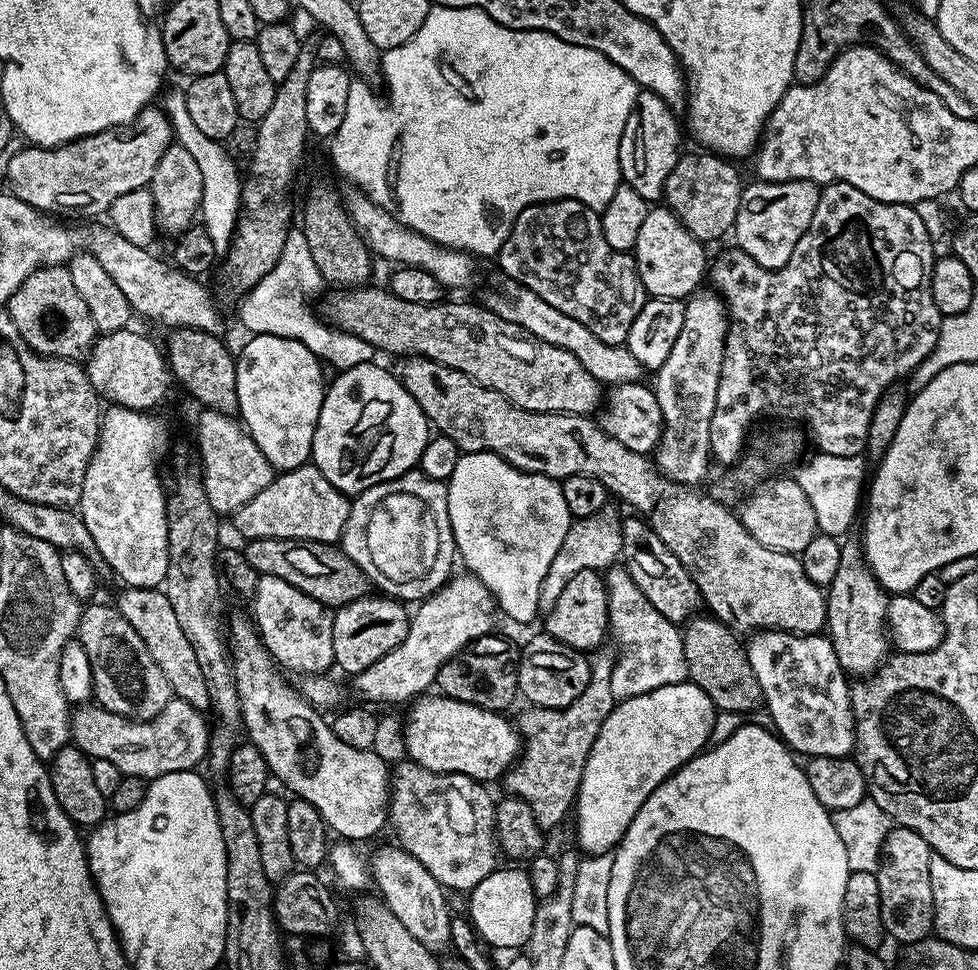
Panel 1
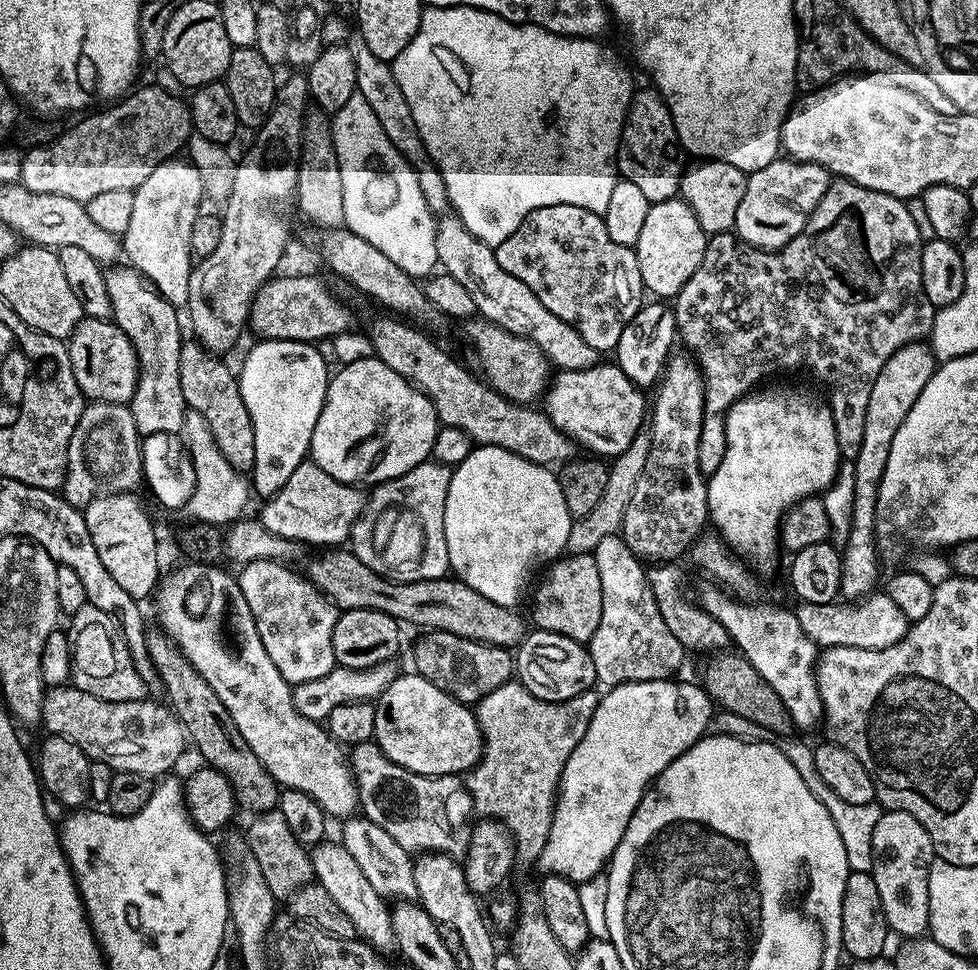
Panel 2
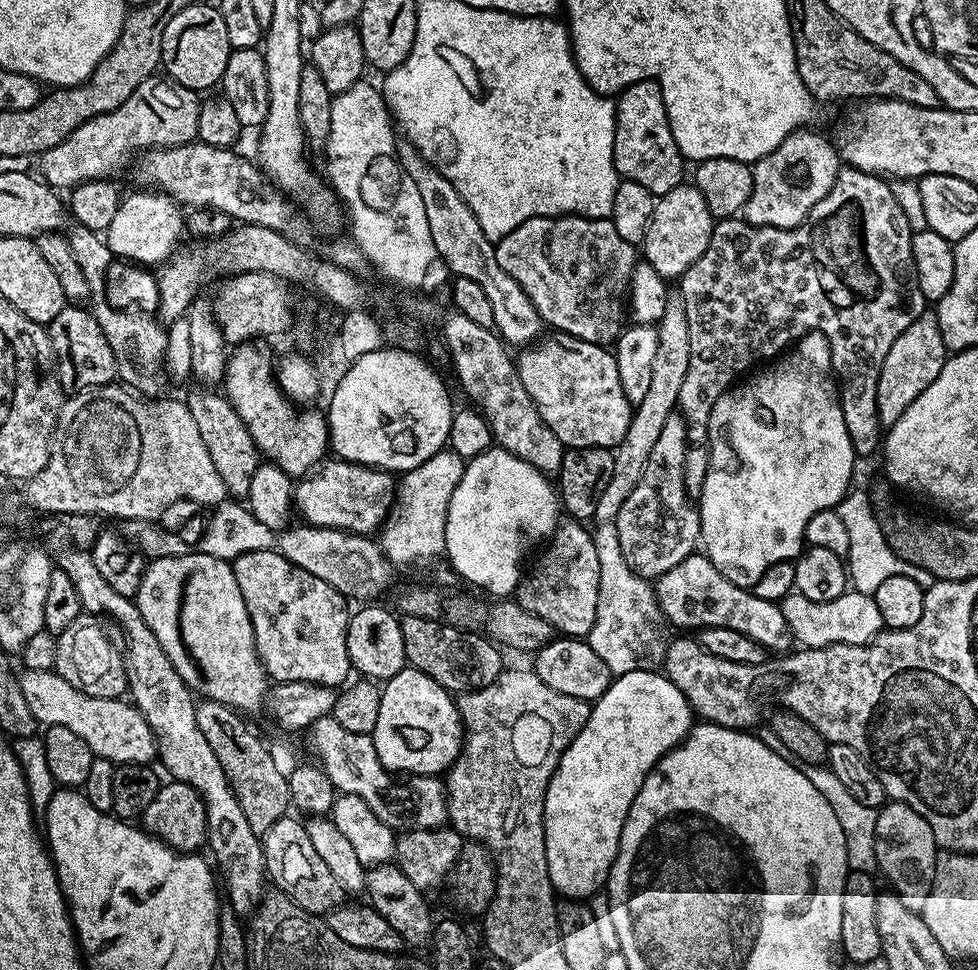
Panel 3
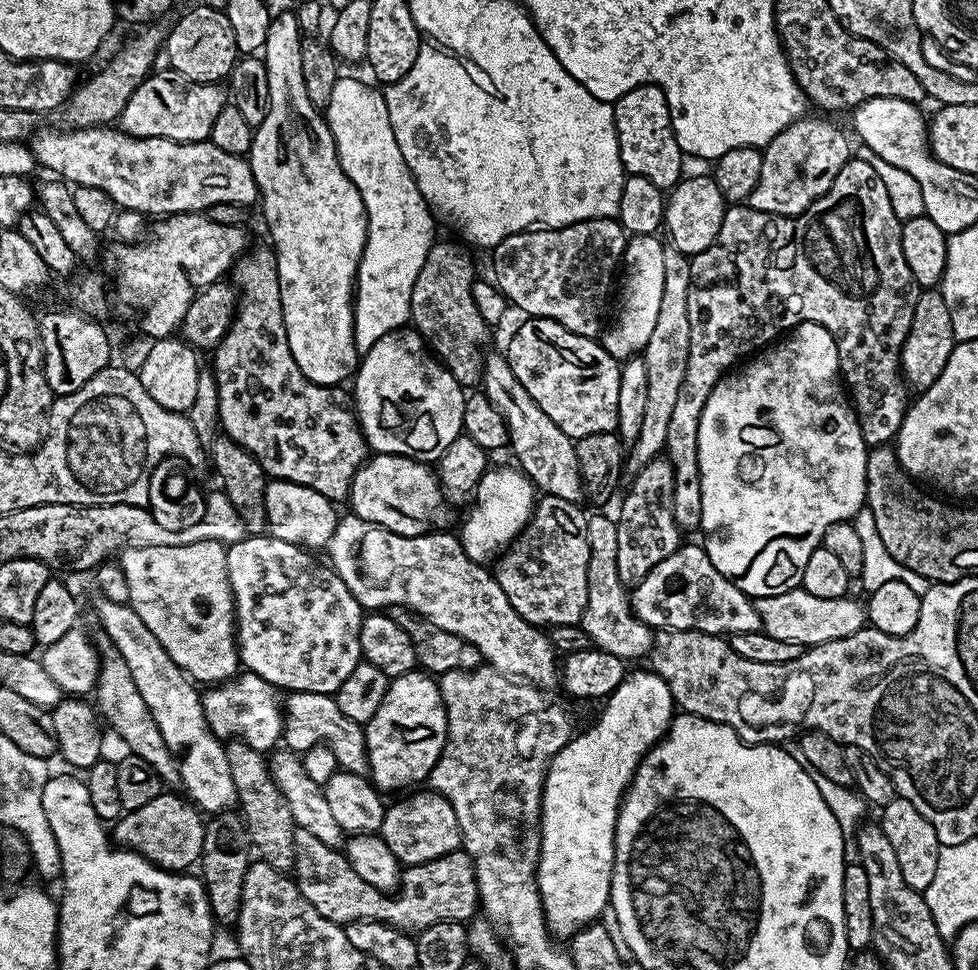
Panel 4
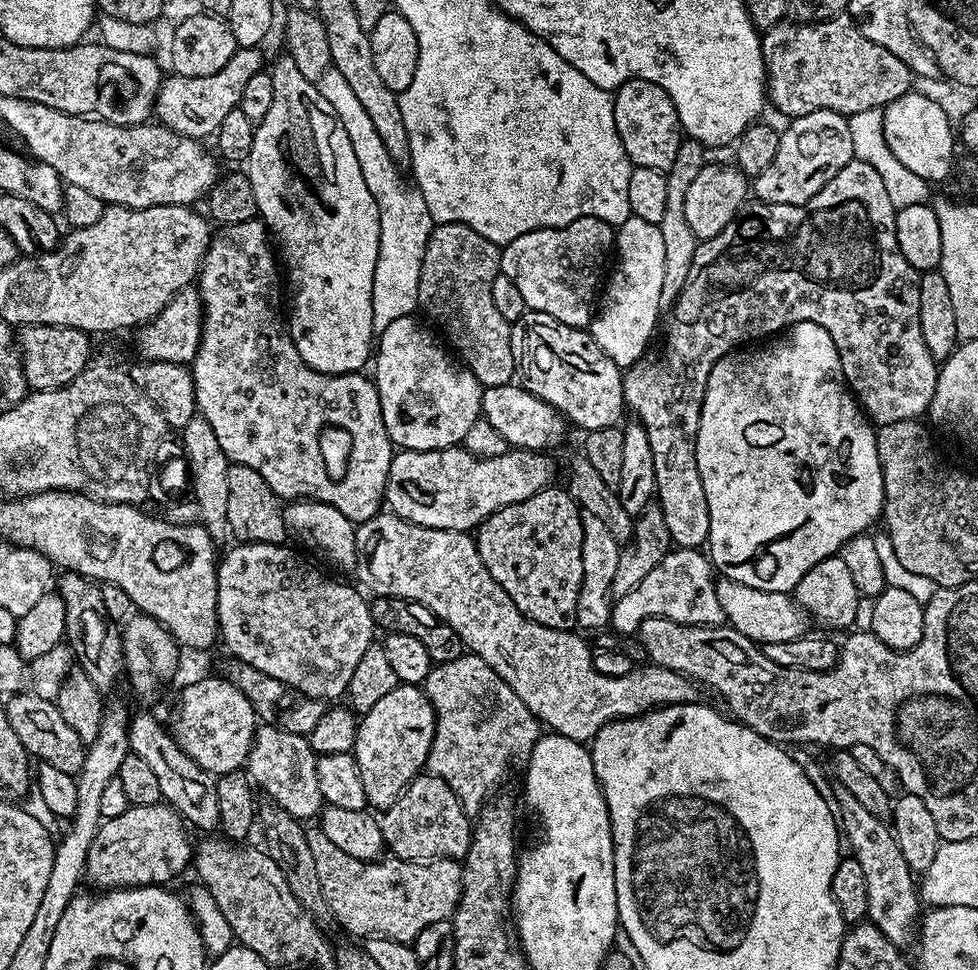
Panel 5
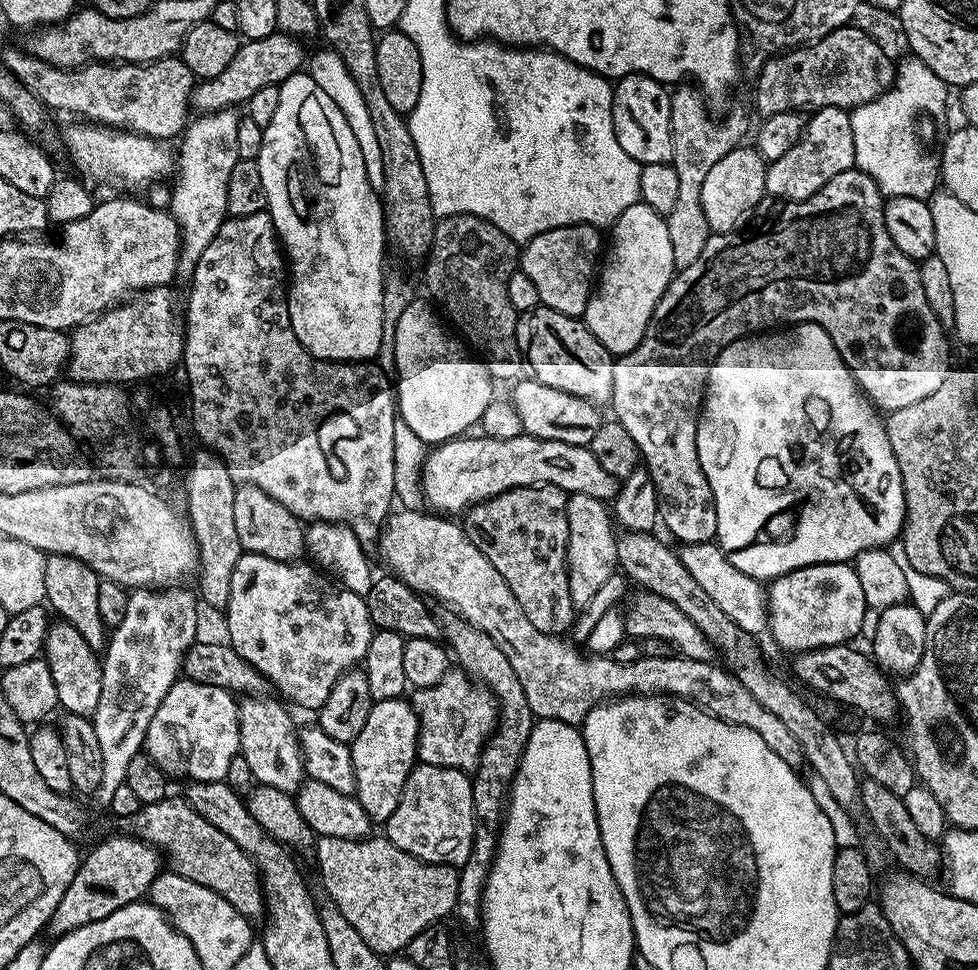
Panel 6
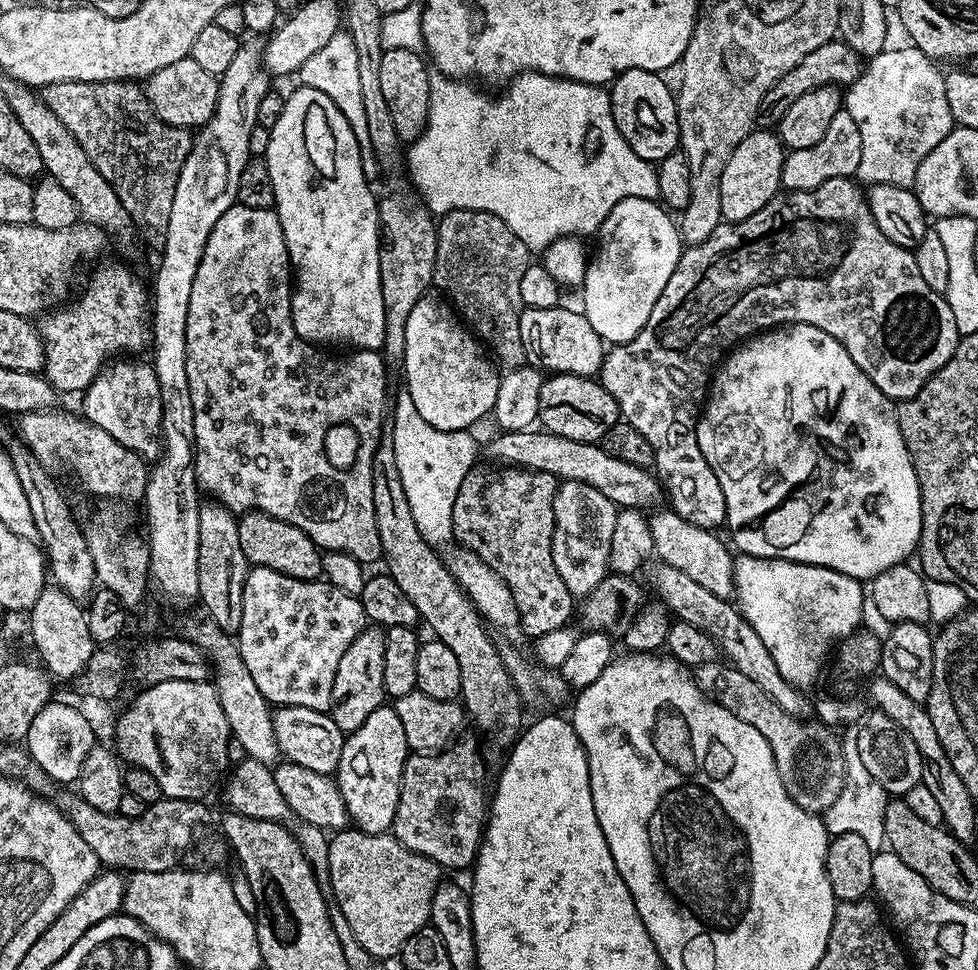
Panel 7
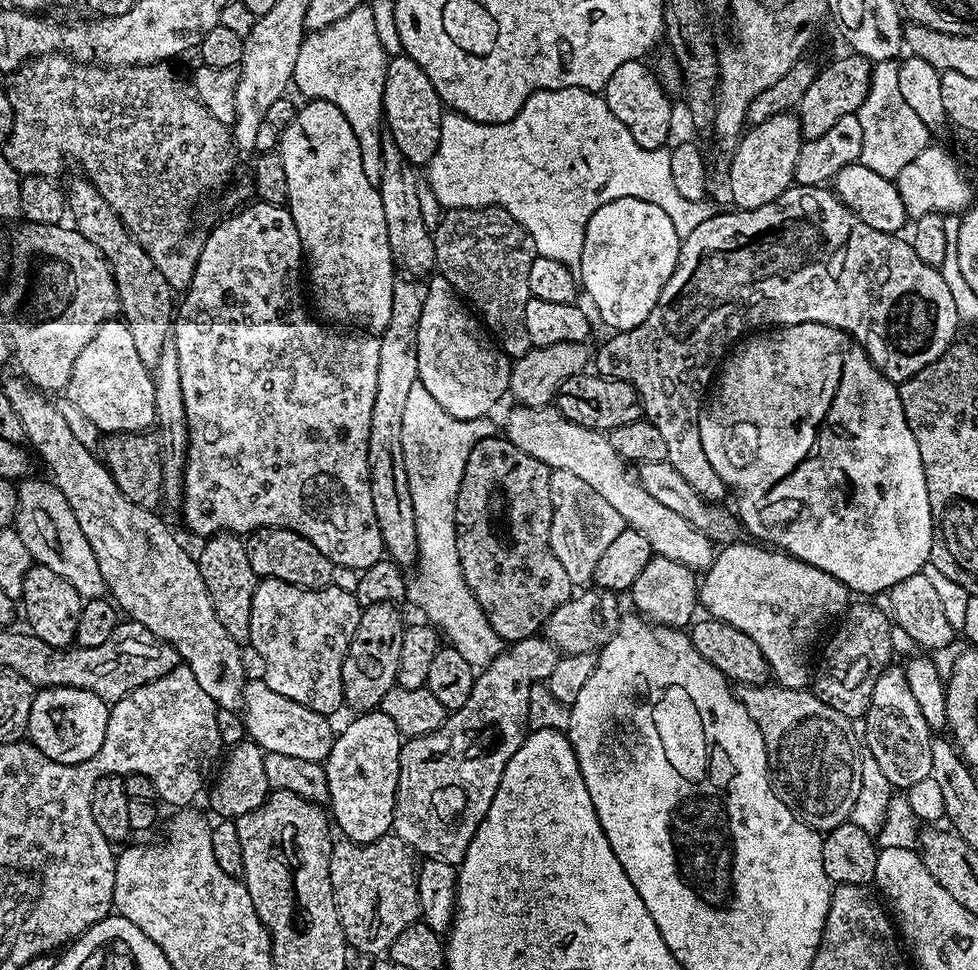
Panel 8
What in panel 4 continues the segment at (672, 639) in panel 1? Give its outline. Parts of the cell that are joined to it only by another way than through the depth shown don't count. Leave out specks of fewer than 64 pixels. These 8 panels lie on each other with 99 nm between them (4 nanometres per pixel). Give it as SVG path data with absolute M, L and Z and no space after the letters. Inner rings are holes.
M588 516L586 538L590 538L590 570L586 590L586 610L580 627L602 652L614 654L625 662L640 660L649 655L654 639L653 629L632 613L629 589L618 578L618 530L616 520L608 516Z

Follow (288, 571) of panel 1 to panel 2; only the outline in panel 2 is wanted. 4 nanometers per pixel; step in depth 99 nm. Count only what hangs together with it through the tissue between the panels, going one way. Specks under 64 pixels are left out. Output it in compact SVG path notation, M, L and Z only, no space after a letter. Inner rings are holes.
M344 546L320 550L312 561L307 561L306 575L323 596L327 596L340 610L378 610L390 614L401 625L413 624L420 630L449 632L462 638L493 644L499 648L515 649L525 638L526 627L516 608L498 606L490 598L470 590L462 581L451 575L430 578L422 582L394 582L378 574Z

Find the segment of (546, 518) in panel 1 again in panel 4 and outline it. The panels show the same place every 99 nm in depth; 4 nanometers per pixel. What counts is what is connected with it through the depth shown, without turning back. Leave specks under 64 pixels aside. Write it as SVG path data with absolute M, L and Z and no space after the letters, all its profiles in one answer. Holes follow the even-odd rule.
M489 467L482 479L476 484L471 497L472 509L464 516L458 535L460 544L475 564L487 565L488 560L495 561L504 549L523 532L532 516L532 510L538 499L538 489L519 467Z

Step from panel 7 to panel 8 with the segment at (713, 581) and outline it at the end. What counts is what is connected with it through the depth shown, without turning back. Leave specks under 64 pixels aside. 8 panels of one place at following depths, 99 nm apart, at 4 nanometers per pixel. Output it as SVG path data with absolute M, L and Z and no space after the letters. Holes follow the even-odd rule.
M513 407L508 416L508 432L506 439L518 450L530 454L530 458L538 458L547 468L565 468L570 474L578 474L586 486L593 488L597 494L602 494L618 514L622 514L625 525L634 529L646 542L650 542L653 553L665 556L674 562L680 562L690 567L697 574L711 567L716 557L717 549L714 541L702 534L682 514L674 514L674 510L662 506L654 494L650 494L640 483L637 473L614 450L607 435L597 432L595 428L578 426L578 422L570 422L555 407L526 408ZM629 468L629 469L628 469ZM632 470L632 472L631 472Z

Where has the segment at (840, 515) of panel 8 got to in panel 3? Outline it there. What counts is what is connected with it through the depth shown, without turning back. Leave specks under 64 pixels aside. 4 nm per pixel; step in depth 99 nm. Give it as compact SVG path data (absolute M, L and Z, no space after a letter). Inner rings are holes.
M807 332L805 336L795 341L777 359L767 366L761 367L753 380L737 383L723 392L714 402L714 410L710 410L710 426L708 427L708 445L710 446L710 470L706 474L706 482L702 486L702 494L698 497L700 510L700 540L703 551L712 565L723 574L734 586L754 594L758 598L779 601L794 588L794 562L800 559L800 553L805 551L804 528L818 514L827 508L836 508L840 501L848 495L853 487L852 471L856 468L858 457L850 442L850 434L846 430L846 418L842 414L838 380L832 370L832 355L828 340L820 332Z

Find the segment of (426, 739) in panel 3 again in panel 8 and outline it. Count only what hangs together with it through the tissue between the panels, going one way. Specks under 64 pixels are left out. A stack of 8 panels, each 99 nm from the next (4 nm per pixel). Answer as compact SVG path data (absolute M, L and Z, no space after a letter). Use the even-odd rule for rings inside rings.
M382 711L365 712L352 719L356 720L350 721L341 732L339 729L338 735L333 739L328 759L323 761L328 783L327 803L332 804L330 816L343 839L353 840L356 844L369 844L392 832L402 737L398 726L394 726L394 722L390 722L390 718L386 718Z

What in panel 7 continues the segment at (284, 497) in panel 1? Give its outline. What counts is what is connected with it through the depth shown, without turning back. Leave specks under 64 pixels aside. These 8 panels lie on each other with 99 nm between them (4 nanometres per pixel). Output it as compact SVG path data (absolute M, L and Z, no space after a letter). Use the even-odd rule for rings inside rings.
M543 430L501 431L499 435L489 442L488 452L496 459L493 461L501 465L548 472L561 481L586 482L586 486L594 486L598 494L606 494L606 498L610 498L610 502L617 509L648 510L656 506L651 504L662 500L662 485L649 469L630 466L630 462L622 462L622 458L606 454L606 450L599 443L579 444Z

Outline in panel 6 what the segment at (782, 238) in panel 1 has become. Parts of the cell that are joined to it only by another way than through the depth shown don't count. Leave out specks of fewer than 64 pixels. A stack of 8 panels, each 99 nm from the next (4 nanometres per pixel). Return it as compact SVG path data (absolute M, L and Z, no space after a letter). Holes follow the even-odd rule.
M818 108L807 117L800 141L782 158L768 164L764 190L769 197L777 196L780 202L805 200L822 190L834 174L850 170L855 163L851 115L843 108Z

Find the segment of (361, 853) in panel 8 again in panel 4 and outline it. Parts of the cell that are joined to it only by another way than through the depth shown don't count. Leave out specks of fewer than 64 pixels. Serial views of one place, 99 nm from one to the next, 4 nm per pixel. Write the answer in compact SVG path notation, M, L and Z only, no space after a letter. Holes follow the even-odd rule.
M296 829L294 834L296 859L294 879L298 890L330 922L341 926L359 920L377 920L409 934L419 934L423 928L434 926L434 922L459 920L468 922L477 915L480 888L476 885L474 862L468 853L457 850L442 858L434 858L425 864L410 864L403 869L400 887L389 894L379 892L370 882L362 882L343 851L326 846L314 838L310 830Z

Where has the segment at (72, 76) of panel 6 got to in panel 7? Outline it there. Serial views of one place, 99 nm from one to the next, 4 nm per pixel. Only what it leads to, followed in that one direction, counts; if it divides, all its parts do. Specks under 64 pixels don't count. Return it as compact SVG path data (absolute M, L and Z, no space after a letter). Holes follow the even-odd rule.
M191 55L178 62L170 62L170 66L162 66L162 70L146 80L149 109L154 113L155 119L169 124L171 128L196 130L207 124L209 118L216 113L219 90L218 77L202 70L202 66L198 66L198 62L194 62Z

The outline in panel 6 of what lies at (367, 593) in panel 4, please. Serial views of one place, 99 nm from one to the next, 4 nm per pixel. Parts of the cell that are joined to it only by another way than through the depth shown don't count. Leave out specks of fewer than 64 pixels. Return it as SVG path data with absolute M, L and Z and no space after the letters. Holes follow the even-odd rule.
M428 510L393 511L385 520L378 539L380 556L392 567L389 569L396 579L410 586L415 592L421 594L433 592L434 595L441 596L448 603L449 609L455 610L464 619L469 620L475 628L494 638L494 642L498 642L502 654L506 654L510 666L514 666L514 674L518 674L518 682L522 682L522 690L526 690L526 702L530 706L533 717L580 726L583 725L586 714L590 714L590 710L597 704L609 698L619 697L621 694L656 693L677 696L679 700L688 700L697 708L703 708L705 712L720 720L754 730L754 734L758 734L758 738L762 738L762 742L766 742L766 746L770 746L770 750L774 750L774 754L778 754L778 758L785 760L792 768L799 769L805 763L798 738L794 738L794 734L786 730L784 723L775 714L770 714L770 710L766 710L766 706L762 706L762 702L758 702L758 698L754 698L754 694L750 694L750 690L746 690L742 682L738 682L735 674L719 663L716 665L712 660L695 660L679 654L667 656L644 654L629 664L619 664L604 654L585 654L583 651L580 653L576 649L579 647L569 642L563 635L551 636L538 630L538 626L534 626L530 618L522 614L522 606L518 606L518 598L514 598L510 586L506 586L506 578L502 578L502 574L498 574L494 566L490 566L490 558L486 558L486 554L482 554L482 550L478 550L478 546L470 542L463 527L452 520L455 519L445 518Z

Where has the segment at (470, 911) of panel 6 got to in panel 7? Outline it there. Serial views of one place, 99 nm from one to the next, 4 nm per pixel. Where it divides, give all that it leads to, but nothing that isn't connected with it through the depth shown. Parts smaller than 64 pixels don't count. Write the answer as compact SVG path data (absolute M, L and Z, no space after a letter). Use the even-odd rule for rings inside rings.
M381 439L376 448L372 463L372 481L374 518L378 522L378 538L384 551L382 560L383 563L388 563L387 575L392 576L394 582L402 586L406 598L414 602L420 620L432 627L431 635L446 642L446 646L450 646L450 650L458 658L458 666L462 670L462 707L471 723L473 720L482 731L488 732L488 749L485 747L482 752L485 761L489 765L499 765L526 724L526 708L521 703L519 690L515 688L511 675L502 664L499 647L497 642L492 641L493 633L489 625L460 583L450 574L441 553L439 556L436 553L439 551L428 544L418 532L405 487L402 486L391 439Z

